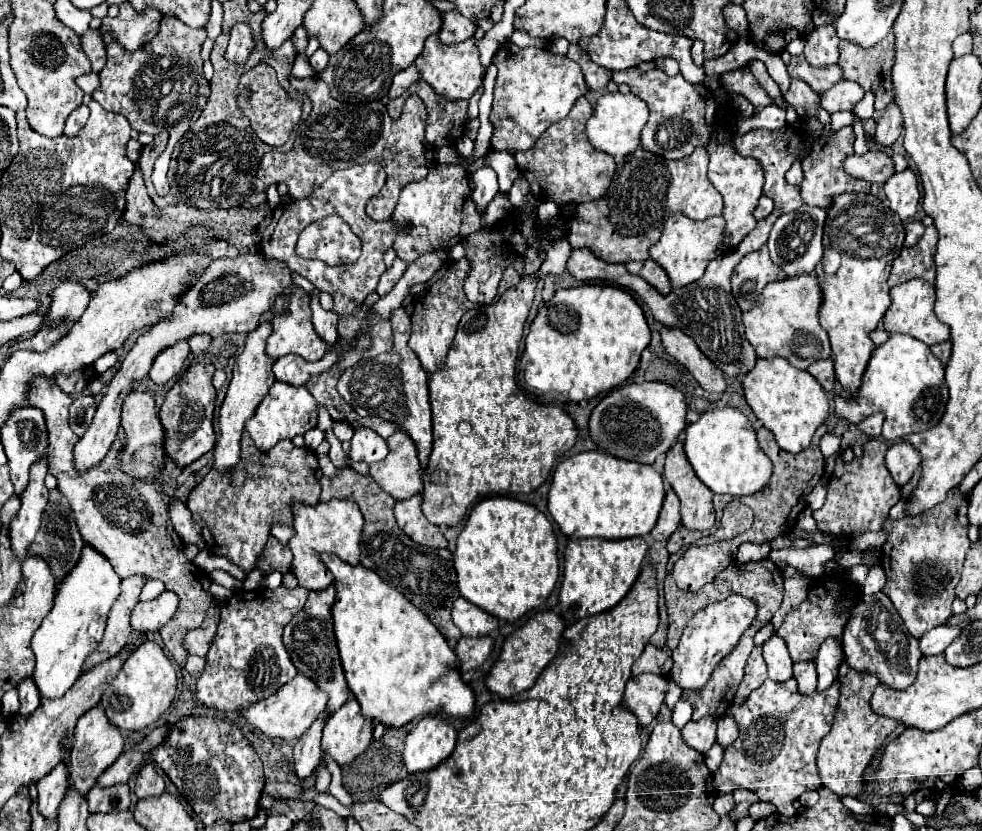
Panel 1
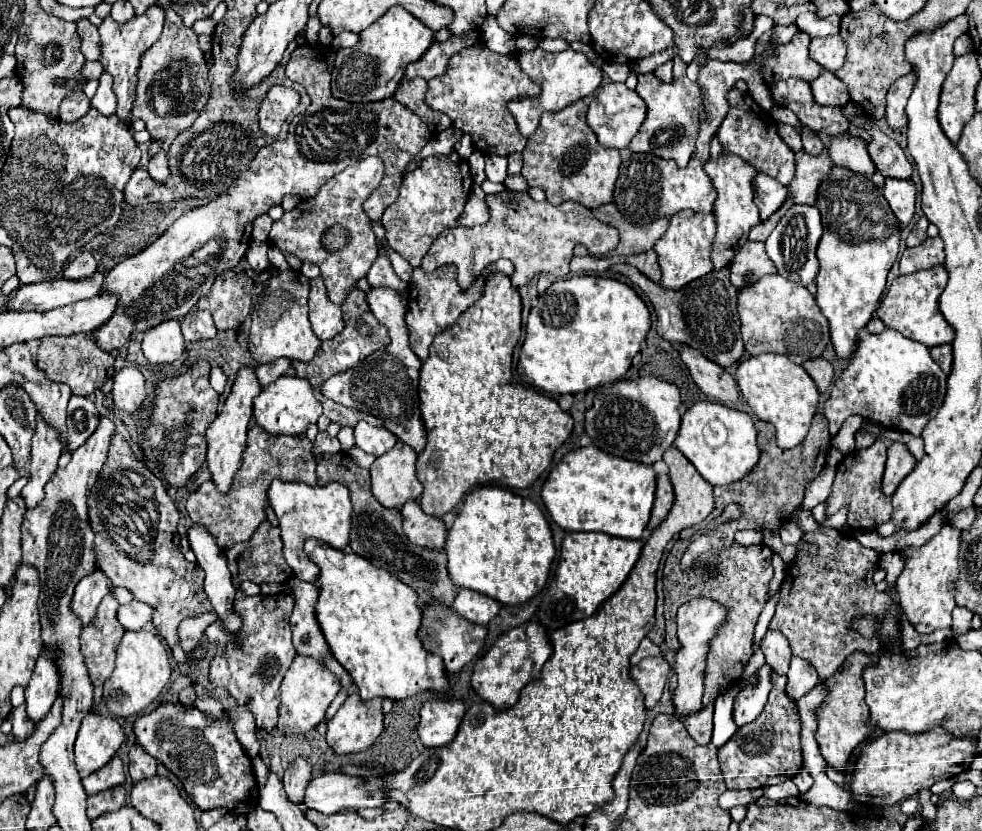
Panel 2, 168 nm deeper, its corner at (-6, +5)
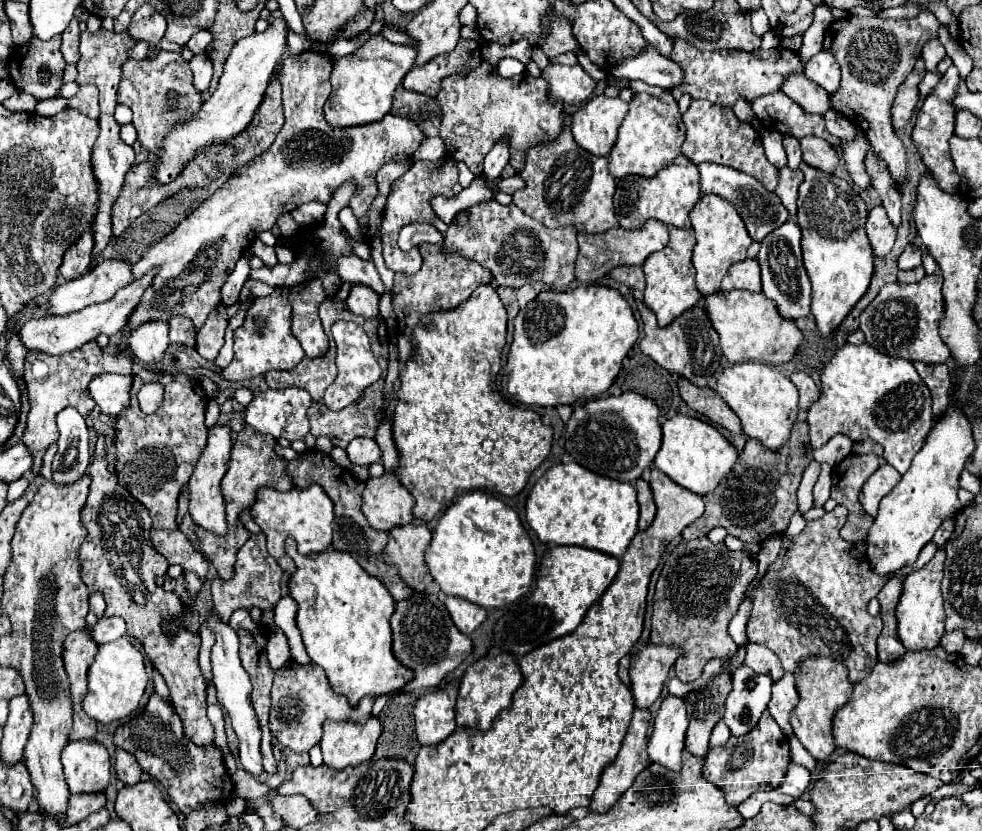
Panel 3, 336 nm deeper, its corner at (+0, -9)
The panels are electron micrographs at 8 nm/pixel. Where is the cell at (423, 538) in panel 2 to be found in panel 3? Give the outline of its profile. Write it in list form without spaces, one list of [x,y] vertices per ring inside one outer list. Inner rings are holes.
[[[405,524],[389,530],[387,562],[399,566],[399,574],[407,586],[423,592],[431,582],[431,572],[425,564],[425,550],[431,544],[431,530],[425,524]]]

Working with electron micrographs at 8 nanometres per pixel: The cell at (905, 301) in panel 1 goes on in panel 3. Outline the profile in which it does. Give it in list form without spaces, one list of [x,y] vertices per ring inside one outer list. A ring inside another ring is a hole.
[[[931,274],[915,284],[893,282],[883,286],[879,296],[861,314],[861,330],[867,338],[867,344],[883,354],[901,356],[911,362],[915,360],[927,364],[947,362],[951,354],[939,336],[939,320],[943,312],[941,284],[943,276]]]

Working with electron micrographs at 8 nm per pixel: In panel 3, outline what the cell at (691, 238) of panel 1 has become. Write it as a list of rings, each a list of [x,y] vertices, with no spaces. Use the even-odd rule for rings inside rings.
[[[673,226],[669,230],[669,244],[663,250],[651,254],[643,264],[645,278],[647,278],[643,302],[657,314],[657,320],[661,326],[671,324],[675,316],[679,316],[683,310],[695,306],[701,300],[701,294],[695,288],[695,268],[691,262],[693,248],[695,248],[693,230],[683,230]]]

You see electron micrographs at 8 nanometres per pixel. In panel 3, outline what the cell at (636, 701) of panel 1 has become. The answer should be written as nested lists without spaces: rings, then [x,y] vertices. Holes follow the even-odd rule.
[[[647,644],[639,654],[631,660],[631,694],[635,698],[637,708],[651,708],[651,704],[659,698],[661,688],[669,676],[673,662],[681,656],[679,648],[655,646]]]

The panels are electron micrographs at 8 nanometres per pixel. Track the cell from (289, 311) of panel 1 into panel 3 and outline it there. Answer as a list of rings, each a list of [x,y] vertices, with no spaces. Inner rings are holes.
[[[275,288],[273,294],[255,298],[247,310],[245,322],[235,330],[235,358],[223,370],[223,374],[233,380],[247,380],[255,376],[263,376],[271,370],[291,370],[305,358],[305,352],[295,340],[291,332],[291,304],[289,304],[289,288]]]

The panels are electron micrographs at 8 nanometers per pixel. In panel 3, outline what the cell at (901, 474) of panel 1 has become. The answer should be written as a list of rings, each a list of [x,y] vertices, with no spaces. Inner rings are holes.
[[[883,462],[879,466],[879,470],[867,480],[867,484],[863,486],[863,492],[859,496],[865,512],[871,516],[877,516],[881,498],[885,494],[889,494],[895,488],[895,484],[899,484],[899,480],[901,480],[901,474],[895,468],[891,468],[891,464]]]

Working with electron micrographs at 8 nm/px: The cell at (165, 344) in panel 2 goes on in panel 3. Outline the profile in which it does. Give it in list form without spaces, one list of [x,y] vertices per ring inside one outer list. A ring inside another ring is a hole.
[[[161,320],[143,324],[143,328],[131,332],[129,348],[133,352],[133,358],[141,362],[161,362],[169,348],[169,324],[161,324]]]

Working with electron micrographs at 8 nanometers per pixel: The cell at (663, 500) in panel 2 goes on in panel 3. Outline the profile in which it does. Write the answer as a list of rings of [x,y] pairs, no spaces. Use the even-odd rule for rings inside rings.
[[[639,478],[635,482],[635,488],[637,488],[637,498],[639,498],[639,508],[641,508],[641,516],[639,516],[639,532],[645,532],[649,528],[649,524],[653,522],[655,518],[655,512],[657,512],[657,506],[653,502],[653,492],[651,492],[651,486]]]

